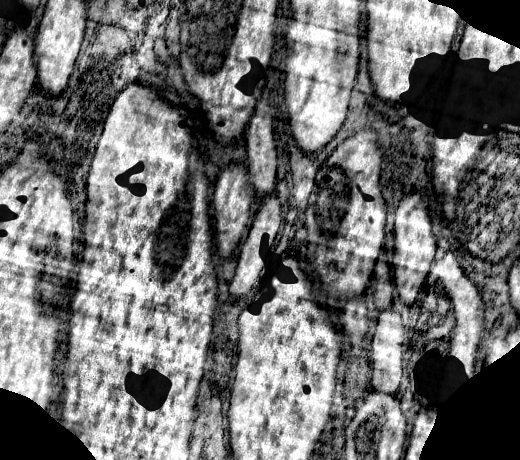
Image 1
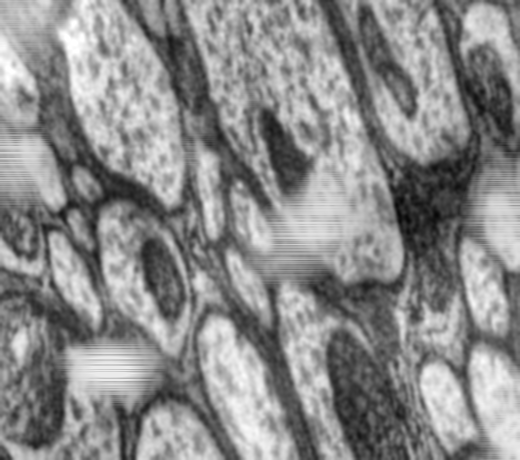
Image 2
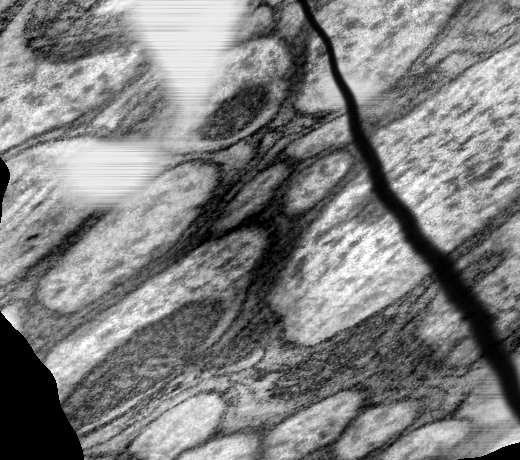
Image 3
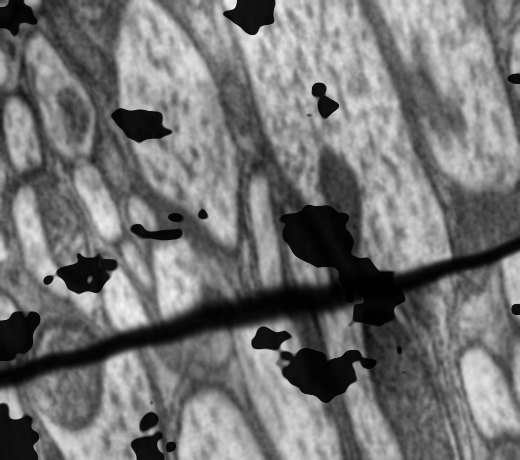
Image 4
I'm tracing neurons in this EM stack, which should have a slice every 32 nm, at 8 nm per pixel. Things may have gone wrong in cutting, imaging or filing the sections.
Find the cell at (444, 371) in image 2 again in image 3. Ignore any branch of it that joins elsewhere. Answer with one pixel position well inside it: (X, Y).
(182, 428)

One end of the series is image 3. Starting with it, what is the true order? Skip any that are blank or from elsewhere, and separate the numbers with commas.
3, 2, 4, 1

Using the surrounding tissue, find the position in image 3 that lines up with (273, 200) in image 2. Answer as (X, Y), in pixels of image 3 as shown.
(337, 198)

